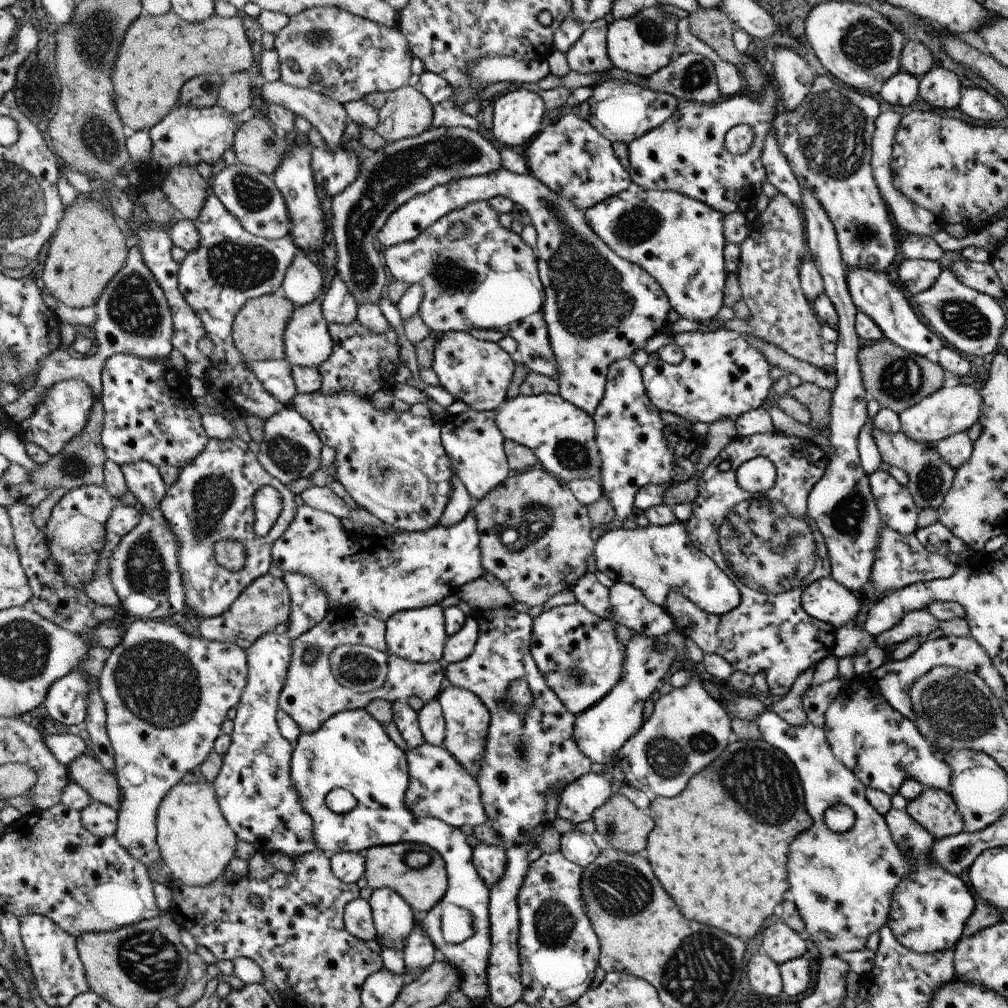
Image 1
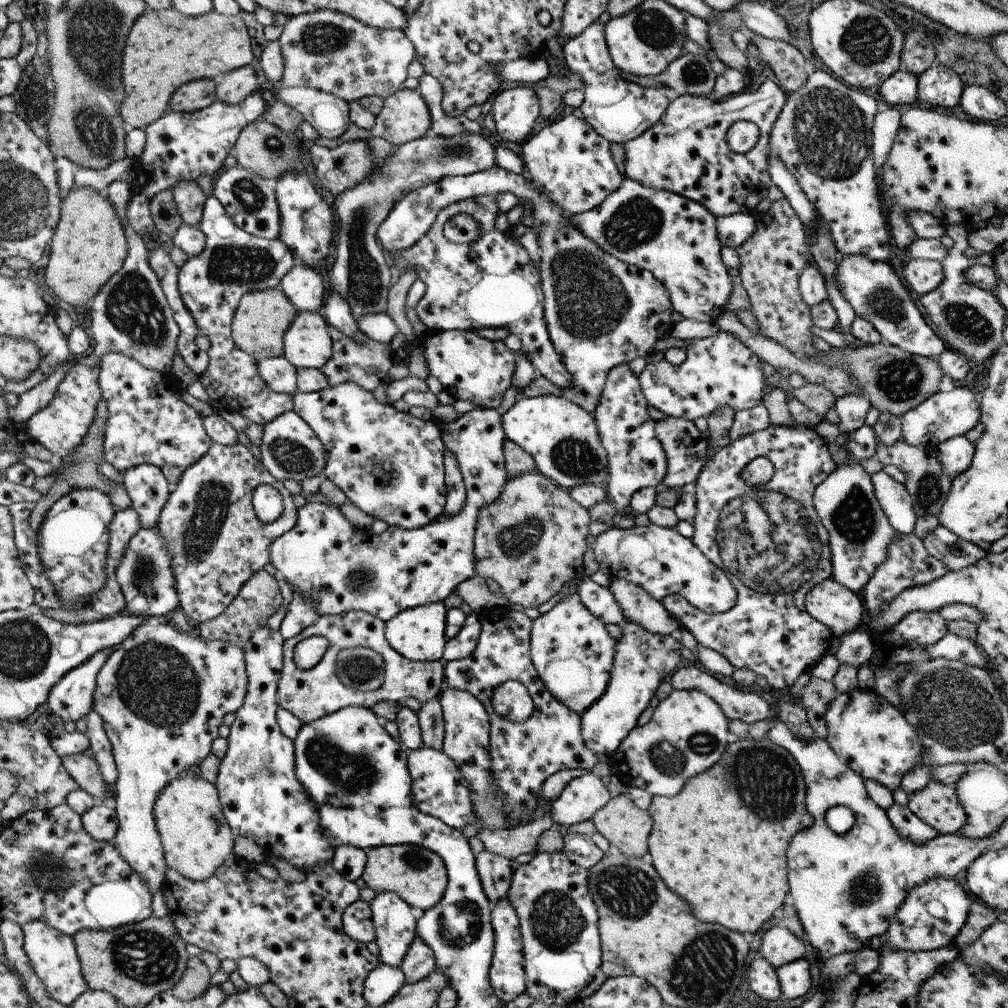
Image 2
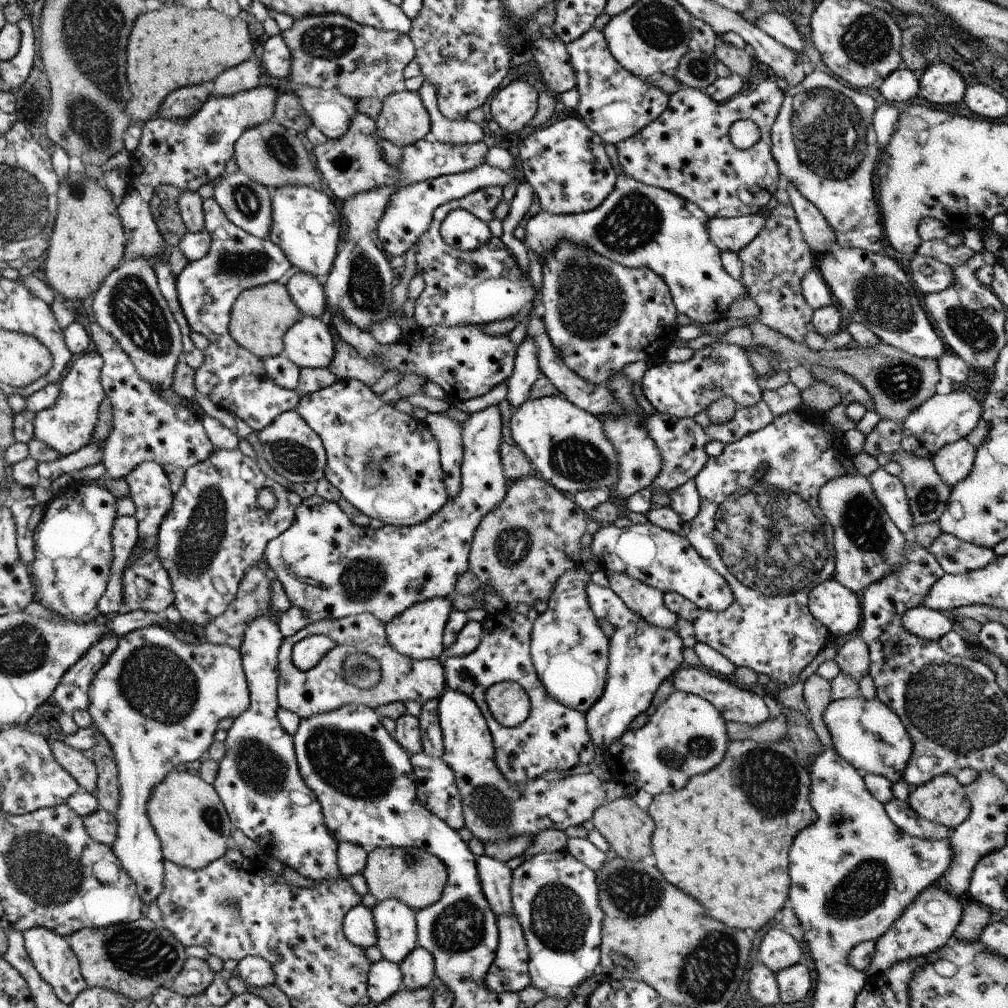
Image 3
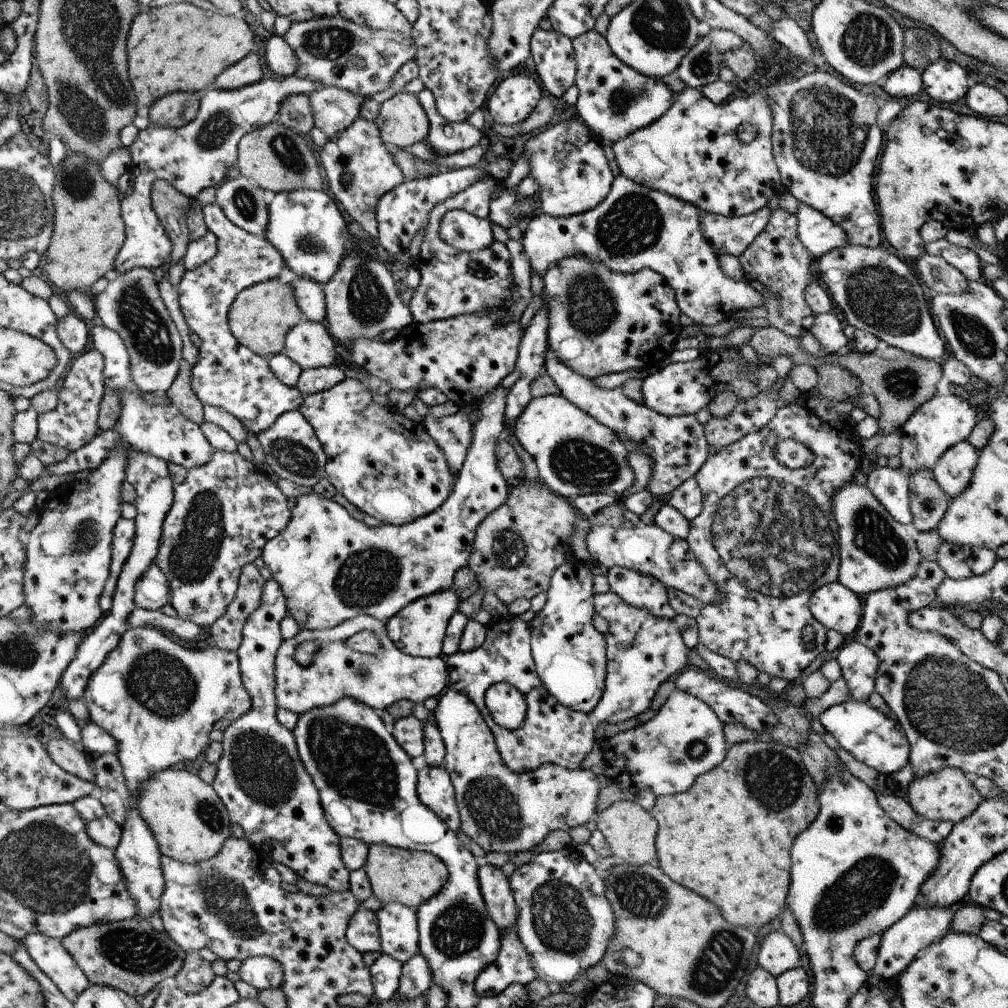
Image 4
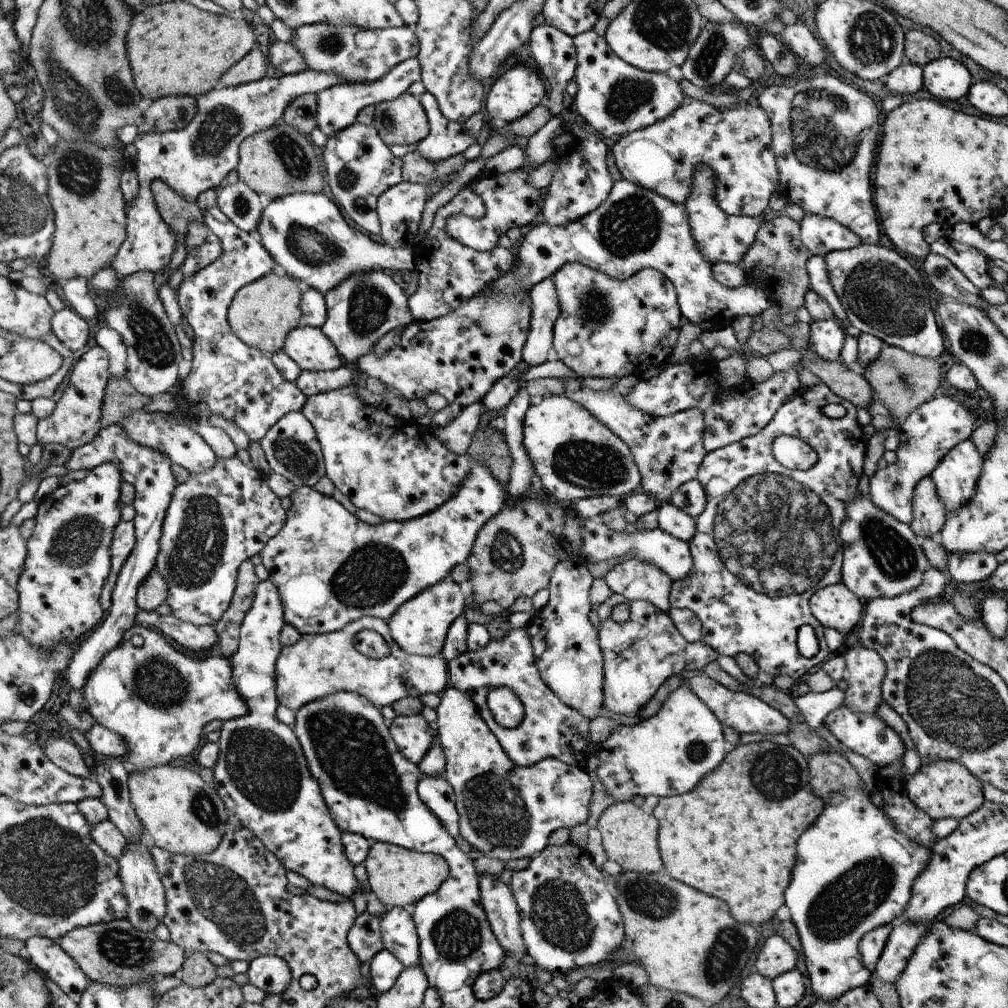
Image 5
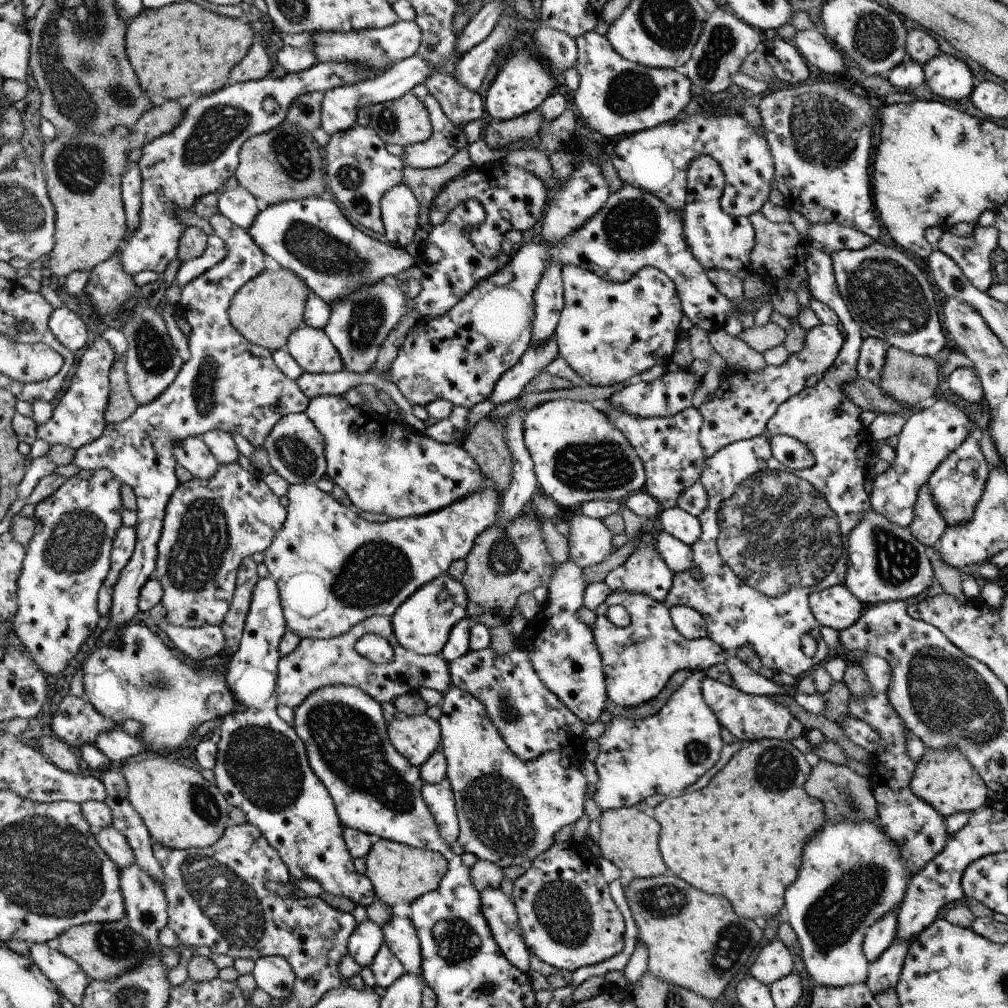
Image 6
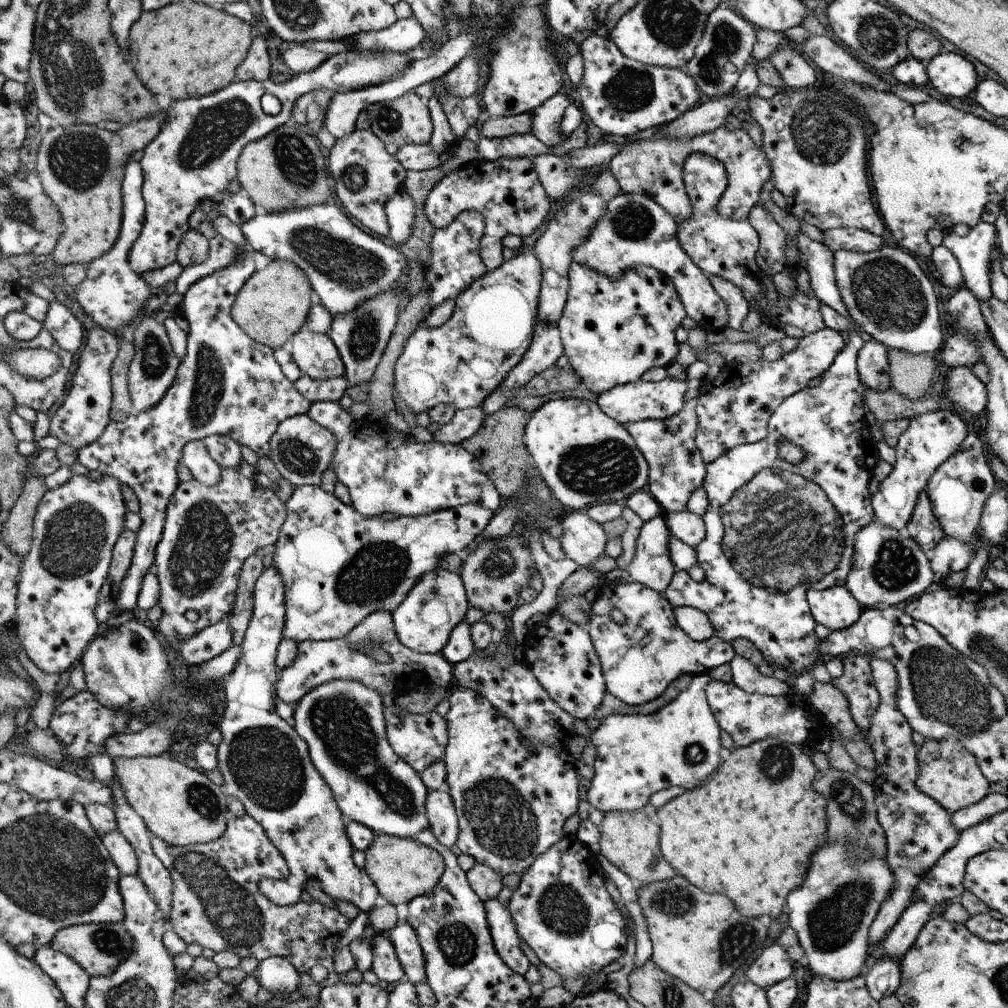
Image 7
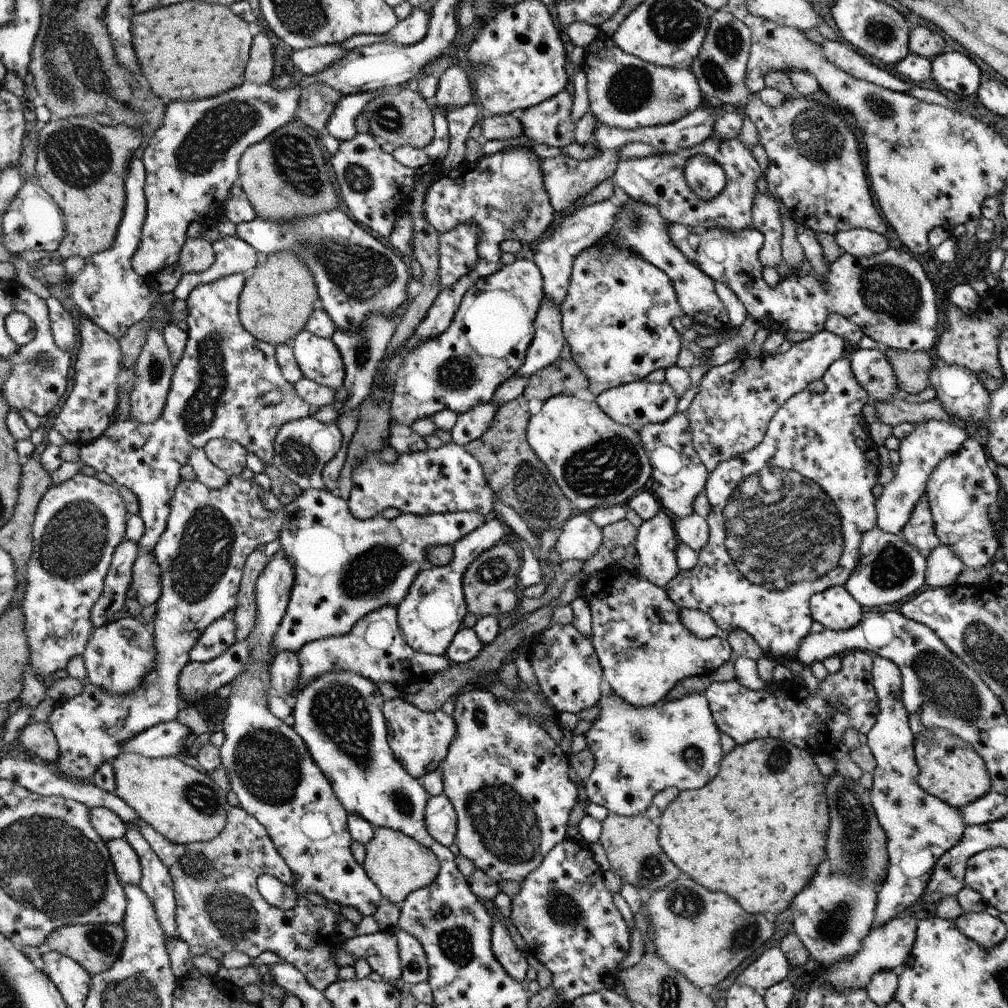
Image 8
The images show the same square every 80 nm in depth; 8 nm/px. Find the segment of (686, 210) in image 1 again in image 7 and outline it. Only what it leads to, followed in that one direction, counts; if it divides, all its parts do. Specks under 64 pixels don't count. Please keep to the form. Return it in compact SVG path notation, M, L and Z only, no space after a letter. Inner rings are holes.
M628 192L607 203L606 214L600 218L600 222L596 222L586 242L576 248L572 262L587 265L612 280L622 278L624 272L639 266L656 268L674 282L688 317L696 321L699 328L706 332L722 332L730 323L728 306L716 292L707 274L680 245L679 228L680 223L676 218L654 197ZM526 250L504 262L495 271L488 271L481 279L471 284L455 300L451 320L442 326L422 324L416 328L406 344L393 371L393 388L396 394L418 415L431 411L436 404L452 404L456 409L477 408L488 396L499 389L500 384L523 361L530 350L539 317L539 295L542 291L543 262L536 250Z

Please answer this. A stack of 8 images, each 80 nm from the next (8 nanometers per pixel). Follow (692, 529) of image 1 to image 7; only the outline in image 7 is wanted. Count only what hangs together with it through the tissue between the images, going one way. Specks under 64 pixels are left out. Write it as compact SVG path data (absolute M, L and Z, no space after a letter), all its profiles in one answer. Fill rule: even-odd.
M801 233L797 234L797 246L799 247L799 258L804 262L804 266L806 266L805 270L808 271L810 276L810 285L812 291L814 291L813 295L818 296L824 302L824 305L835 309L836 312L840 313L840 316L844 316L846 320L850 320L852 326L846 330L849 333L848 341L846 346L844 346L842 354L831 365L831 369L822 376L822 382L820 382L819 386L816 388L804 388L804 391L799 391L793 395L775 412L770 419L768 438L764 438L760 443L742 444L740 447L732 448L732 451L724 452L723 456L720 456L719 459L710 462L706 466L703 488L709 499L709 506L706 514L702 516L706 536L694 548L697 556L697 566L704 570L704 580L702 582L694 582L687 571L676 571L671 585L667 588L667 591L662 593L674 607L688 606L702 610L708 616L708 620L710 620L712 628L714 628L715 636L718 636L720 640L730 643L734 643L738 639L750 640L760 650L763 660L768 662L769 665L774 665L776 668L782 666L791 672L793 676L800 675L800 670L804 670L806 666L810 666L814 660L818 660L821 656L821 639L816 636L818 622L812 617L807 593L811 590L824 591L825 589L847 583L847 577L854 567L855 541L858 539L859 532L865 527L868 527L868 524L871 524L872 520L874 520L875 510L872 510L874 504L870 504L868 484L870 484L870 478L873 478L874 467L878 464L878 460L881 460L880 456L878 456L876 442L872 440L871 428L866 418L868 412L867 406L864 404L864 390L866 390L866 387L859 380L858 358L860 348L863 348L864 344L860 336L861 329L850 318L850 312L846 310L846 304L840 298L840 292L838 291L838 286L836 286L833 253L826 248L824 243L810 240L808 236ZM784 438L789 439L798 448L802 448L804 460L798 466L792 466L790 462L782 460L778 455L774 440Z

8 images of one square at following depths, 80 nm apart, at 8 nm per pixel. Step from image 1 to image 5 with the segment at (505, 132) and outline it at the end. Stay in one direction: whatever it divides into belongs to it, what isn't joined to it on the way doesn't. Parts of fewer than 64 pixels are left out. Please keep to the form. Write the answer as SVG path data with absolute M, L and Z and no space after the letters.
M518 63L498 77L488 92L486 110L493 124L512 123L538 107L546 94L544 80Z

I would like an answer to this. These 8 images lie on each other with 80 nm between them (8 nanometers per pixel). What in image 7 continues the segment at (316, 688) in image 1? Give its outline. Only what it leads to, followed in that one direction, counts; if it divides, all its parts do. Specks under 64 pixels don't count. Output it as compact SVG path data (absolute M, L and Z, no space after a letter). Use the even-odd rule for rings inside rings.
M374 612L368 615L349 635L344 638L312 641L306 640L297 644L296 658L288 668L279 670L278 700L295 706L312 688L319 687L334 680L362 682L368 688L376 689L380 696L399 695L411 690L428 688L447 688L452 678L452 664L441 653L418 653L406 648L395 632L395 622L390 612ZM358 642L382 643L390 652L388 664L378 664L370 656L355 650Z

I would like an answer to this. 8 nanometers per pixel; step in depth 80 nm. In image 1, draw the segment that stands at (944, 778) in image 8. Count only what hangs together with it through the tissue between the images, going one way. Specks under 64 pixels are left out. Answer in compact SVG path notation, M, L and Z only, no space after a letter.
M924 788L918 798L907 804L908 814L919 822L936 840L957 835L966 821L951 793L937 788Z

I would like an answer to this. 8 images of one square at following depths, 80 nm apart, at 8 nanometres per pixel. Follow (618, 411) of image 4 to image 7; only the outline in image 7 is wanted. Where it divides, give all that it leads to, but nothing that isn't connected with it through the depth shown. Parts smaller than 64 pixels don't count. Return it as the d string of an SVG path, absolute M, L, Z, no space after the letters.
M686 406L669 418L626 422L625 428L635 438L640 452L651 465L650 494L665 512L685 512L690 494L703 487L706 464L696 447L698 418L694 407Z

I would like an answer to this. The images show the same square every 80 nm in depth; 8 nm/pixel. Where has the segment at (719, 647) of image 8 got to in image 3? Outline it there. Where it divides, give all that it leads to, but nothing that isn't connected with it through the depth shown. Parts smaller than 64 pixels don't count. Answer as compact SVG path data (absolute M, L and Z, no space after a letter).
M590 582L587 586L592 612L602 620L611 621L614 633L611 638L610 664L606 676L606 690L602 698L585 712L587 728L596 748L605 749L622 738L628 724L642 712L649 710L652 696L658 686L674 674L682 664L684 644L675 628L660 628L644 620L643 616L628 608L627 604L608 586L601 587Z

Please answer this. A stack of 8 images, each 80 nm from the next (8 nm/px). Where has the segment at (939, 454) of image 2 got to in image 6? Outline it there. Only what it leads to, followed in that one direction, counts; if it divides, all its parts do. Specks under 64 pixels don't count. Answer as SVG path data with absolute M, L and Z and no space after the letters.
M969 436L968 440L952 451L940 464L927 482L940 513L947 521L947 526L960 526L972 518L976 504L979 504L988 484L988 464L986 464L987 460L984 460L984 452L980 452L980 445L977 439Z

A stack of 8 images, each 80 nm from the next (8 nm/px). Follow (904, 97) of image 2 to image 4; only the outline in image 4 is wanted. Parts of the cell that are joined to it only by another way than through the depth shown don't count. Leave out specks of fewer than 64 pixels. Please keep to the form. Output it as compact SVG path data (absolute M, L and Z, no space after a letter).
M904 65L898 71L891 72L882 82L879 91L886 98L910 98L923 90L921 74L911 66Z

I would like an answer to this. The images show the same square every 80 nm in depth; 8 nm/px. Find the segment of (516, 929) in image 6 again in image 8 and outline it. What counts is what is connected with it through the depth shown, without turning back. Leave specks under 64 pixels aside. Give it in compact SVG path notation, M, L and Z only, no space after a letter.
M498 910L492 914L493 934L491 936L491 947L495 957L503 965L503 969L517 981L524 983L528 962L522 951L512 941L508 930L502 924L503 916Z

